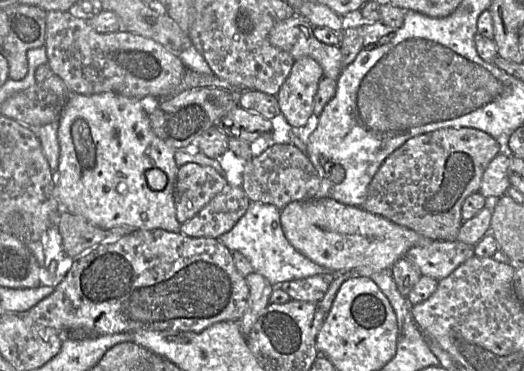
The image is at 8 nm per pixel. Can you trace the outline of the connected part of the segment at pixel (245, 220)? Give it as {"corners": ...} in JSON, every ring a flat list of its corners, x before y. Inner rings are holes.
{"corners":[[251,201,236,225,217,239,231,252,242,253,250,261,253,272,265,277,273,286,280,286,289,280,333,273,303,255,288,241,281,225,281,209,272,204]]}

